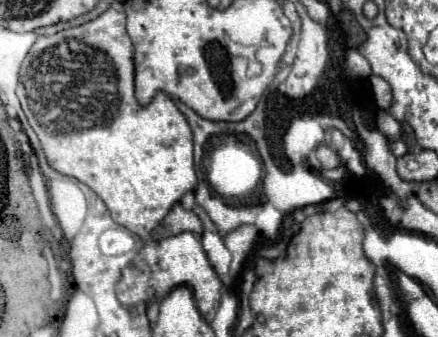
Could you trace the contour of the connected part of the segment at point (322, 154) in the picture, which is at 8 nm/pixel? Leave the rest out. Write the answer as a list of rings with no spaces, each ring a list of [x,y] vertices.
[[[320,145],[316,149],[316,157],[322,163],[322,169],[334,169],[340,165],[340,157],[336,155],[336,151],[332,151],[332,147],[328,145]]]

